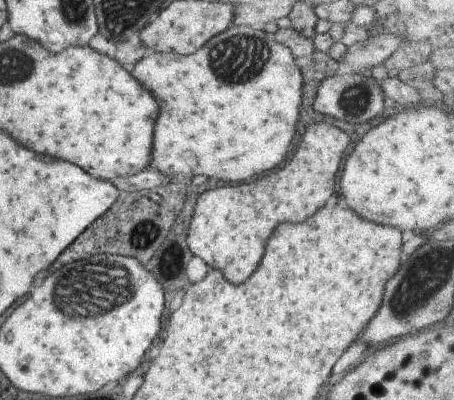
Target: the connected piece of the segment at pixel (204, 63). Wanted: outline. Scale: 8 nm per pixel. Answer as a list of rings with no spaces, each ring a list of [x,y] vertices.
[[[248,25],[228,26],[222,32],[210,37],[196,52],[189,55],[177,55],[174,53],[160,53],[158,51],[148,51],[144,58],[136,62],[132,68],[132,74],[136,82],[140,82],[148,92],[154,90],[156,102],[160,102],[160,114],[156,118],[154,126],[154,138],[151,146],[151,157],[146,168],[157,170],[166,179],[176,178],[176,176],[206,176],[208,180],[218,178],[224,182],[244,182],[256,174],[262,174],[270,168],[276,168],[282,164],[282,160],[288,156],[290,144],[294,140],[294,128],[299,115],[299,102],[301,101],[302,77],[299,68],[295,64],[292,53],[284,46],[274,42],[273,35],[264,33],[261,29],[252,28]]]

